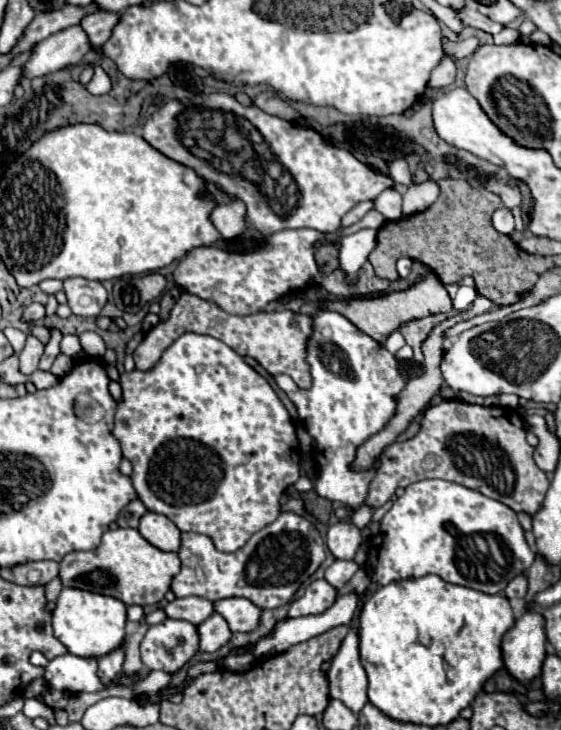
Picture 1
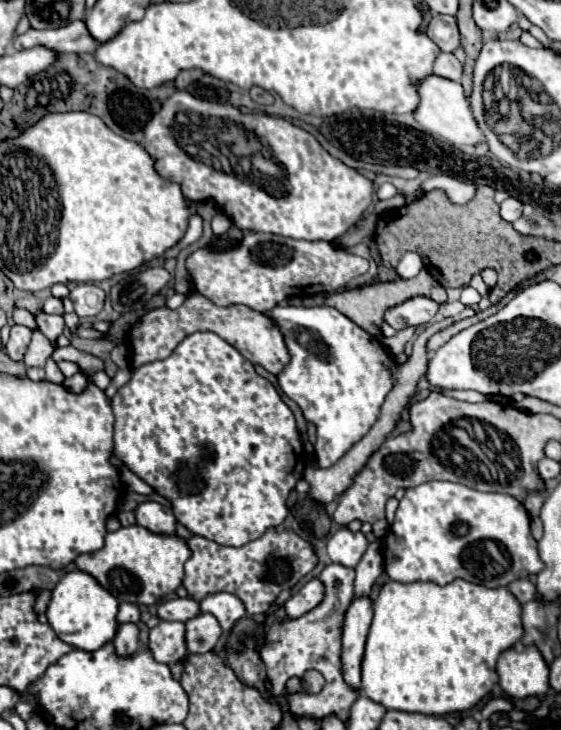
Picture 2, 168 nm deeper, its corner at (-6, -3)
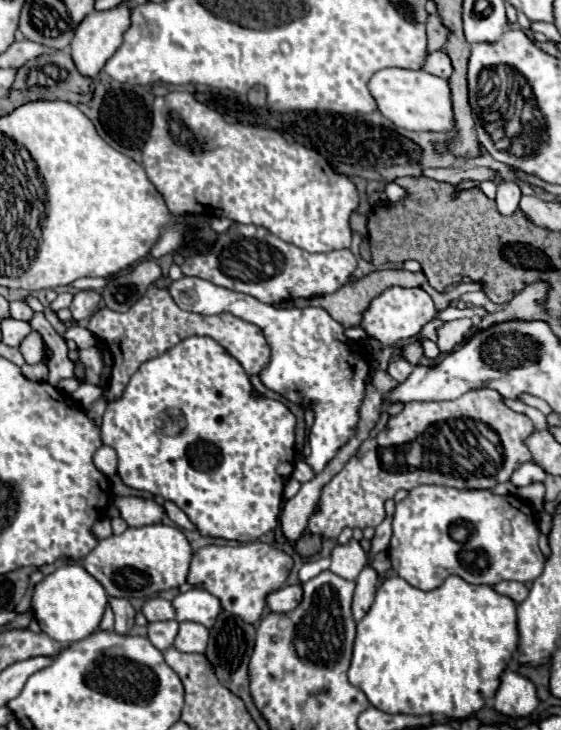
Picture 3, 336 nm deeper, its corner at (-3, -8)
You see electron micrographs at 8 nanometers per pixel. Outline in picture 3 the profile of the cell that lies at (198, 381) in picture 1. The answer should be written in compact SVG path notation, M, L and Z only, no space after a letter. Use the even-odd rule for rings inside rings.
M190 336L190 338L182 340L180 344L176 344L174 348L170 348L168 352L164 352L162 356L144 362L138 368L138 372L130 378L124 394L118 400L108 402L108 408L106 408L104 420L102 420L102 442L116 450L118 474L126 486L136 488L136 490L146 490L154 496L162 496L166 500L172 500L190 518L190 522L198 528L198 532L202 536L236 540L236 542L252 542L252 540L258 540L262 534L266 534L278 526L282 492L284 492L286 482L292 478L294 462L296 462L294 426L296 426L294 414L282 402L266 398L262 394L256 394L254 386L252 386L248 374L244 372L244 368L240 366L240 362L236 358L232 358L216 340L206 338L206 336L204 338Z

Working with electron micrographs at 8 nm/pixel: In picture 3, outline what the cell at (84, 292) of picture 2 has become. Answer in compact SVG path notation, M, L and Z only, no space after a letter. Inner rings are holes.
M80 290L74 294L74 300L70 304L70 312L72 312L72 318L76 322L84 320L84 318L90 318L100 306L100 294L94 292L94 290Z

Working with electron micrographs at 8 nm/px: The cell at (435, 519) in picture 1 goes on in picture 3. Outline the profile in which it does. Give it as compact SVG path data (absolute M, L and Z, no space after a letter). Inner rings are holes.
M424 484L410 490L408 496L396 504L392 530L392 542L388 548L392 570L410 586L416 586L420 590L438 588L448 574L460 576L468 584L494 586L502 580L532 582L544 570L544 554L538 548L540 530L534 520L534 510L516 496L512 496L510 506L508 496L500 496L490 490L456 490ZM506 520L510 520L512 534L506 532Z

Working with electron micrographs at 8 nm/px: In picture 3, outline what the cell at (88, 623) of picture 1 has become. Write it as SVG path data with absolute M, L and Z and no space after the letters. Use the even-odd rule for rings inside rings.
M80 564L60 566L40 584L36 584L32 596L32 610L42 632L46 632L50 638L58 640L64 646L94 634L100 626L106 606L108 598L102 584L98 584L98 580L94 580Z

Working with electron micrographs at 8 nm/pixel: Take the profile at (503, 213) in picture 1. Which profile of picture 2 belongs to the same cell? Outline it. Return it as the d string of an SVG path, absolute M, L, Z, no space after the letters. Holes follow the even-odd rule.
M507 197L507 199L501 201L501 217L503 217L505 221L511 221L511 223L513 223L515 219L521 217L521 213L523 213L523 203L521 203L519 199Z

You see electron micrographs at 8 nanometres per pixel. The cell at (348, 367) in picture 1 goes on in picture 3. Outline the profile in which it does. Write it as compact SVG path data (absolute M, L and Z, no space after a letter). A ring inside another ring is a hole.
M190 276L172 282L170 296L182 310L206 316L232 312L234 316L260 326L272 350L270 364L260 372L260 380L266 388L278 392L292 404L314 412L316 420L310 428L312 452L304 460L314 474L320 474L338 450L354 438L360 422L360 406L366 396L366 380L370 376L370 362L352 348L344 334L344 326L322 308L276 308L262 304L252 296L226 292L208 280Z

